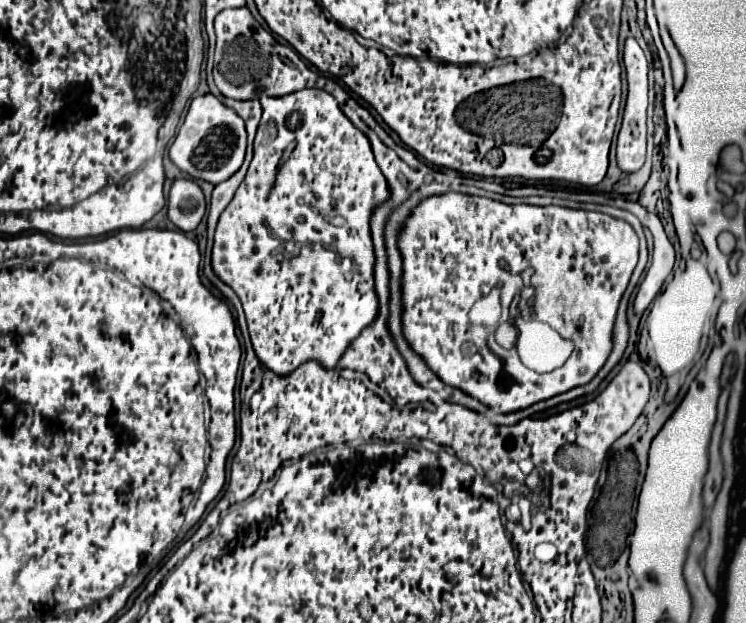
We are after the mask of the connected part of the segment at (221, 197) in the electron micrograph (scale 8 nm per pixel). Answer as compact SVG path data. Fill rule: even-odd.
M236 173L236 175L232 175L230 179L226 179L226 181L222 181L222 183L218 183L218 185L214 187L212 203L210 203L210 223L216 221L218 215L220 215L220 213L226 209L226 205L232 201L232 197L234 197L238 185L242 183L242 179L244 179L244 173Z

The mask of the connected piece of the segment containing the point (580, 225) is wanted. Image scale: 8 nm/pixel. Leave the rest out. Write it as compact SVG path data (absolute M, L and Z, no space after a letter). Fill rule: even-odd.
M442 193L422 199L418 207L412 209L398 233L398 251L402 255L402 333L410 349L420 355L428 369L446 385L464 391L496 413L514 413L590 383L604 367L612 351L618 303L638 263L638 235L626 221L604 213L566 207L504 205L488 197ZM578 213L582 215L580 221L578 217L574 219ZM528 267L532 267L532 275L542 275L542 313L540 319L529 321L548 323L564 339L576 341L576 351L570 359L560 369L542 375L528 369L516 351L500 349L494 341L494 329L482 327L494 326L500 320L500 289L494 287L502 271ZM580 367L586 367L588 373L580 375Z

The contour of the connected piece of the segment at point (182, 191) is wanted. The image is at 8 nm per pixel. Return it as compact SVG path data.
M192 179L174 181L168 197L168 219L180 231L194 231L206 213L206 197Z

